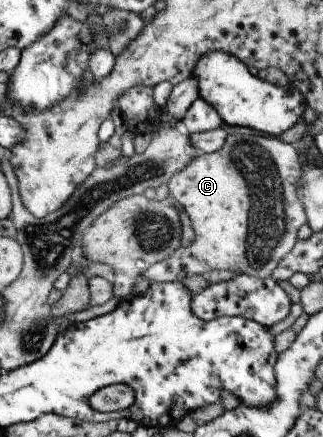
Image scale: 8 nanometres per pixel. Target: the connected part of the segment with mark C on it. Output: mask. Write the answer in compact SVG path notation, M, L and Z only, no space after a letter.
M235 125L233 127L233 133L227 135L225 143L221 145L221 149L213 153L200 154L195 157L191 163L187 163L183 167L183 171L177 171L175 175L171 175L167 186L173 197L183 206L183 209L187 212L191 220L191 225L195 231L195 240L188 246L180 246L173 254L163 261L154 263L146 272L142 273L142 277L150 282L181 282L184 277L196 275L206 276L208 272L213 269L219 269L219 271L234 271L239 274L247 274L258 278L269 278L276 265L287 255L295 245L297 241L297 231L307 223L307 216L305 215L305 209L299 199L297 199L297 183L301 179L301 162L300 153L297 150L296 145L290 143L284 143L280 141L278 137L265 135L255 131L255 129L249 129L249 127L239 127Z

